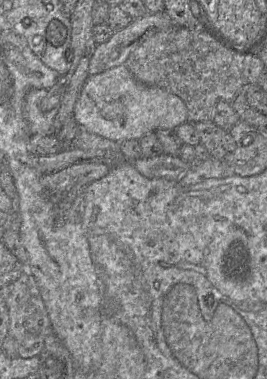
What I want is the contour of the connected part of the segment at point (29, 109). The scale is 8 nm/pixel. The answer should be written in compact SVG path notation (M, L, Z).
M31 89L26 94L24 114L32 135L54 133L53 120L57 115L59 107L49 111L42 111L40 102L46 95L46 89Z

